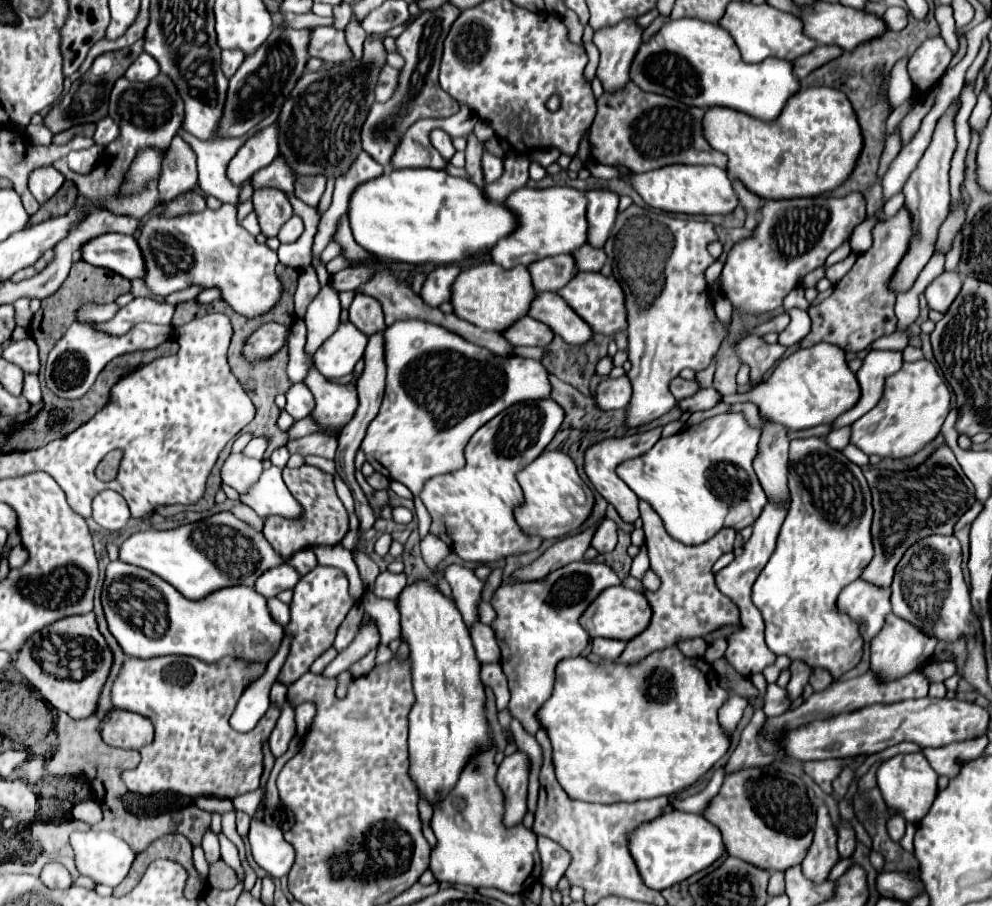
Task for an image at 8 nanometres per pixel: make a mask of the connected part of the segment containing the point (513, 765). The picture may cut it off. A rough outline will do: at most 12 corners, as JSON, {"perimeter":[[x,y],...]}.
{"perimeter":[[518,751],[498,765],[506,797],[504,825],[526,815],[528,757]]}

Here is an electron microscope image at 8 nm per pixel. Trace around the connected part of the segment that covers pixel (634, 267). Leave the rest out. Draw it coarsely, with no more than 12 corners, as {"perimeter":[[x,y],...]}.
{"perimeter":[[630,205],[604,251],[622,285],[626,427],[668,413],[728,327],[710,221]]}

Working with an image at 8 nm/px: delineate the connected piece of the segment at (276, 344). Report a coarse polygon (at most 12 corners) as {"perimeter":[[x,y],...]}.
{"perimeter":[[266,323],[248,339],[250,361],[272,357],[284,345],[286,327]]}

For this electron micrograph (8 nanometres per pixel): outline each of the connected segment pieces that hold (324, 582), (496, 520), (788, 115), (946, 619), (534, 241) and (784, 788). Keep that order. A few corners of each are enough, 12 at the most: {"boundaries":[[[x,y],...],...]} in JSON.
{"boundaries":[[[318,565],[294,587],[292,685],[332,647],[356,601],[342,569]],[[550,399],[480,427],[466,467],[420,493],[430,533],[472,563],[538,549],[516,473],[562,425]],[[800,89],[774,121],[702,117],[762,199],[838,187],[862,151],[848,97]],[[918,539],[892,611],[948,643],[976,633],[962,547]],[[522,187],[516,233],[490,249],[504,269],[586,243],[578,189]],[[724,775],[702,813],[726,853],[766,871],[802,863],[814,791],[796,775]]]}

